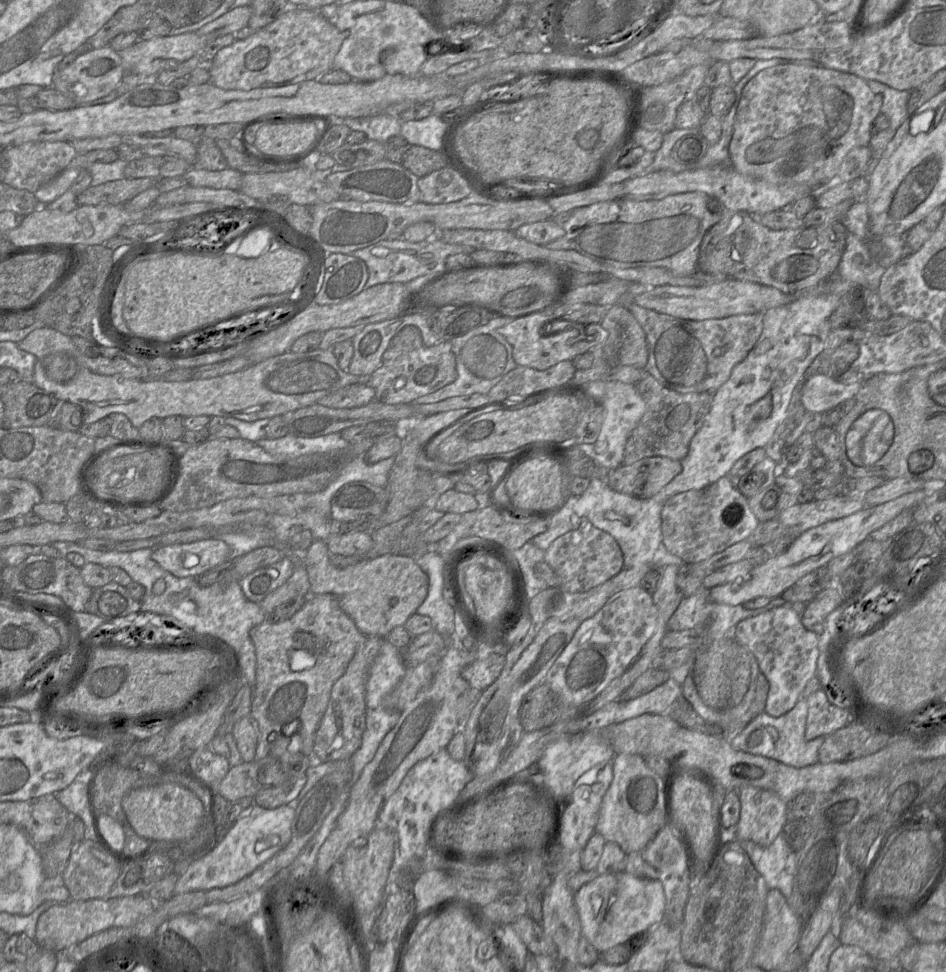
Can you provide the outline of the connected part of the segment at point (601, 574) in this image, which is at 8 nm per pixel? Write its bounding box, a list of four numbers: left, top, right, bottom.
[544,523,624,593]

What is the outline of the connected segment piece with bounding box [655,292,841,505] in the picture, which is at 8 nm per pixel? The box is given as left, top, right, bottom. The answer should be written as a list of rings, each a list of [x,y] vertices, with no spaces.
[[[801,292],[790,303],[771,308],[763,313],[763,330],[746,358],[733,369],[728,380],[714,392],[713,402],[704,421],[690,441],[689,451],[680,460],[682,471],[655,495],[664,503],[670,497],[689,490],[703,489],[721,477],[729,475],[736,461],[756,448],[764,448],[772,438],[787,412],[794,389],[803,385],[813,360],[824,350],[831,331],[830,316],[840,303],[836,294],[807,294]]]

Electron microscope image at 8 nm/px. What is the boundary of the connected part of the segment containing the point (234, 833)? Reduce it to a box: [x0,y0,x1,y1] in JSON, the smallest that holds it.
[174,803,295,895]

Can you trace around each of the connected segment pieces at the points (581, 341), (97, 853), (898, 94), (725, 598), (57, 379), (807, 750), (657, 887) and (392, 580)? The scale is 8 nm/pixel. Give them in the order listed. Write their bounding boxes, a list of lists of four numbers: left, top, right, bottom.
[[497,310,608,370],[61,838,122,901],[867,80,910,130],[710,489,929,606],[17,326,364,429],[731,697,825,768],[574,871,665,953],[281,540,428,638]]

